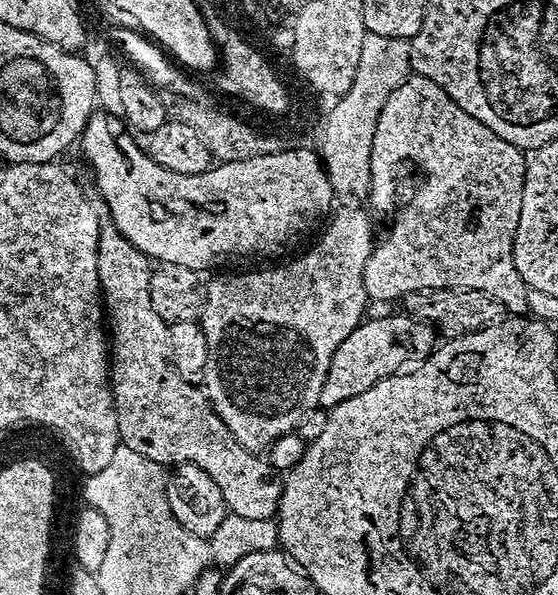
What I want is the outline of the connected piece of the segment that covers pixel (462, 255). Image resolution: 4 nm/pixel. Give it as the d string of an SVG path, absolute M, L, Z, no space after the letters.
M412 73L388 96L379 113L371 145L370 209L376 215L387 214L395 206L395 193L399 190L399 169L408 162L419 166L423 158L419 154L439 154L435 158L435 179L423 182L411 194L407 206L395 214L387 239L380 241L371 251L363 283L368 299L375 302L391 302L394 298L414 295L416 292L434 290L479 290L493 301L507 306L515 316L528 313L529 288L521 280L521 272L515 267L515 233L521 216L523 181L527 175L528 159L524 151L509 140L501 140L493 128L485 128L481 120L473 120L465 108L461 108L433 80Z

